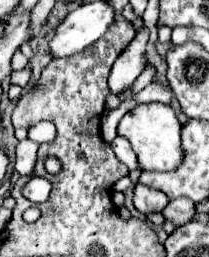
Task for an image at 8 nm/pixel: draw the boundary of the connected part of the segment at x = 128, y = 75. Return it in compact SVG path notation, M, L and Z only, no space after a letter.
M144 26L112 66L112 72L108 78L108 86L112 94L120 94L124 88L132 86L132 82L142 74L146 60L138 56L146 52L146 44L148 44L148 28Z

